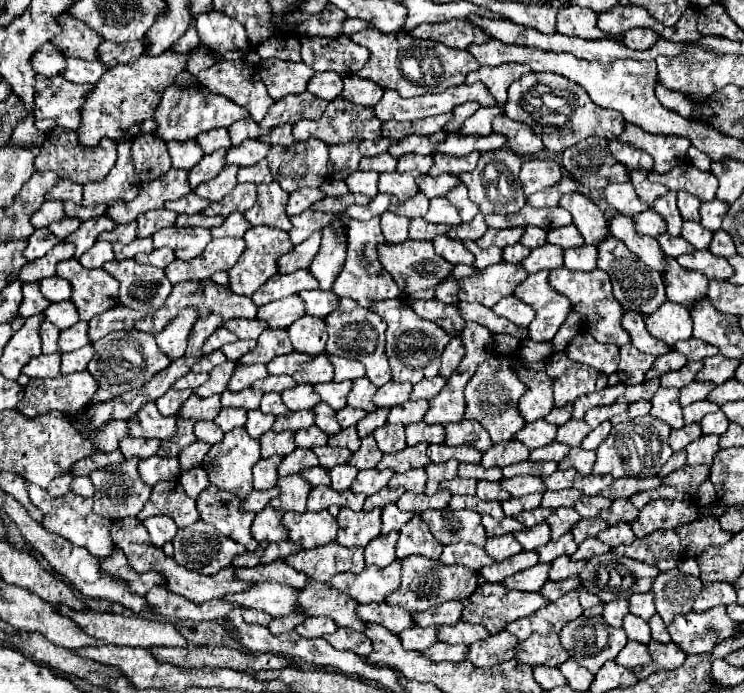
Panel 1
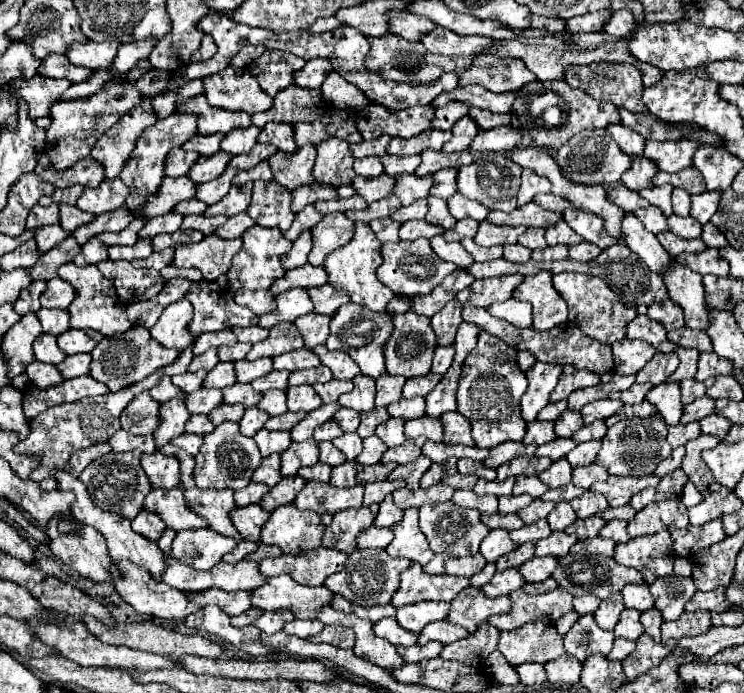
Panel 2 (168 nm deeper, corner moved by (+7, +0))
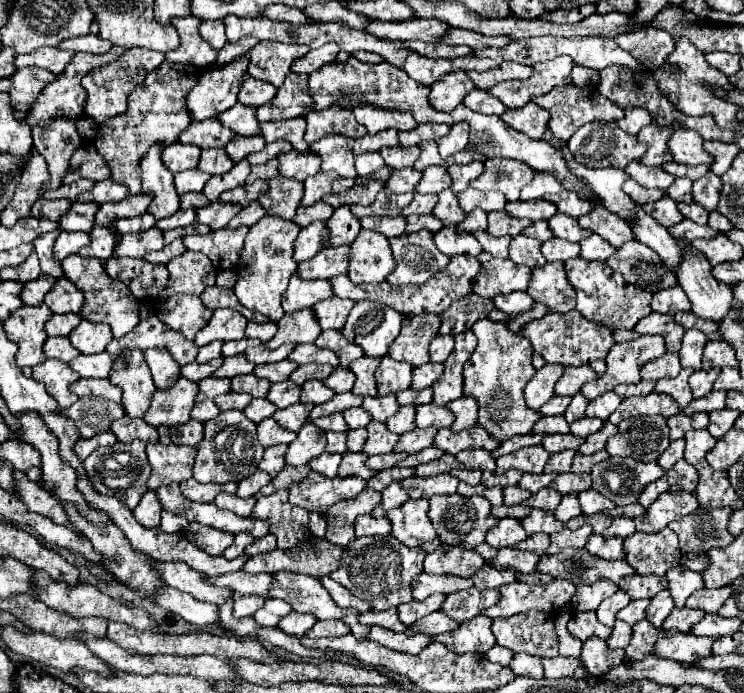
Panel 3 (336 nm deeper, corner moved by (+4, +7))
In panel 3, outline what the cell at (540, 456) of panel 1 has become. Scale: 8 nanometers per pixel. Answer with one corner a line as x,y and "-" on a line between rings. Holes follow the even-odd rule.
552,434
552,436
546,436
542,446
550,452
550,454
556,454
556,452
562,452
562,450
576,450
580,444
584,442
584,438
578,438
574,434

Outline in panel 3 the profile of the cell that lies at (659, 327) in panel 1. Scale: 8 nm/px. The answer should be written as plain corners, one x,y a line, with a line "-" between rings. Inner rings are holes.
676,284
674,288
668,288
664,292
656,292
652,296
652,310
660,312
660,314
674,316
676,312
688,312
690,302
688,302
688,296
682,290
682,286

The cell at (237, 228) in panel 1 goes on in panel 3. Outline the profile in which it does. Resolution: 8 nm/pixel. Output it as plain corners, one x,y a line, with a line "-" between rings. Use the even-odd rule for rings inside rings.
250,202
246,208
240,210
240,214
236,214
230,222
228,222
228,228
238,228
238,226
252,226
256,224
266,212
262,210
260,202

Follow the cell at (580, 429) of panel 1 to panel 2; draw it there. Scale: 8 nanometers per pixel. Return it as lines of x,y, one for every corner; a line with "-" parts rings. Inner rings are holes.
567,409
565,413
561,413
561,417
555,421
555,433
557,433
557,437
571,437
581,427
583,427
581,413
579,411
571,411
571,409

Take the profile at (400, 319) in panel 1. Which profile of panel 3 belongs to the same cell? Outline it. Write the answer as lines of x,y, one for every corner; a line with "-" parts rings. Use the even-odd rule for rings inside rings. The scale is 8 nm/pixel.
420,314
420,316
404,316
402,330
398,338
392,342
388,356
394,360
402,360
416,366
430,362
428,346
438,336
440,316
436,314

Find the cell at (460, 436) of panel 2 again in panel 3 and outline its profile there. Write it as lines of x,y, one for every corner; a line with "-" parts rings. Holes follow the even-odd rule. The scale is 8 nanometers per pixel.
462,396
458,400
452,400
448,404
448,410
452,410
452,414
456,416
454,424
450,426
454,432
460,432
464,428
470,428
476,424
476,412
478,412
478,406
476,406
476,400
474,398
468,398
468,396

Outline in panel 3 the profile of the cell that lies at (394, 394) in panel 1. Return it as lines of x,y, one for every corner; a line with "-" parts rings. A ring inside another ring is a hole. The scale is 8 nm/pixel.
384,356
378,366
376,380
378,380
380,396
388,396
398,390
408,390
410,382
412,382
412,366
408,366
406,362
396,362
396,360

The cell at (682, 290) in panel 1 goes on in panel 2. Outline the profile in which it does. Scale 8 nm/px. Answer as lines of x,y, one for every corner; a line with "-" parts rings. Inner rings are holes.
625,213
625,221
621,221
621,227
625,231
625,245
637,253
651,271
655,273
663,273
669,265
669,253
665,253
665,249
661,247
659,239
649,233
641,221
637,217
633,217
633,213

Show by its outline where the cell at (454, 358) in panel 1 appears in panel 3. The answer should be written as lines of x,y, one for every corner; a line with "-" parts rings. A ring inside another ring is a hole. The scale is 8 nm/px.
436,336
430,344
430,362
446,362
450,352
454,350
454,338
452,336

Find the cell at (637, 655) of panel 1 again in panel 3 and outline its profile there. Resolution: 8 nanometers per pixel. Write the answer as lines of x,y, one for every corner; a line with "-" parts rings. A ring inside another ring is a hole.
616,620
614,630
612,630
610,638
606,640
606,644
608,644
610,648
626,648
628,642
630,642
630,638
632,638
632,626
628,626
628,624
622,622
622,620

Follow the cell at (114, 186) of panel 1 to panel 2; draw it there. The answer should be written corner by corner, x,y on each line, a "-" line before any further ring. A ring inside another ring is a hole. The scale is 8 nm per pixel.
105,179
99,187
95,189
85,189
83,195
77,201
77,207
95,215
119,209
125,205
125,199
129,195
129,189
125,189
121,179

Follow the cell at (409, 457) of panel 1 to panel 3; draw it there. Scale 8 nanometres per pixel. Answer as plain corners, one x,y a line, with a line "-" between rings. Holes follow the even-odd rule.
416,428
408,434
402,434
400,440
396,442
394,450
396,452
406,452
406,454
416,454
416,452
432,446
432,438
434,438
436,432
438,432
436,428
424,428
424,430

